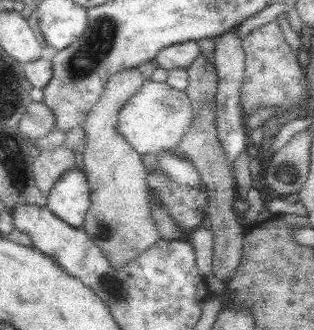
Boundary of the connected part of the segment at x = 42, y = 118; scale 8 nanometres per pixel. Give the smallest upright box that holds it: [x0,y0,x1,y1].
[18,101,53,140]

